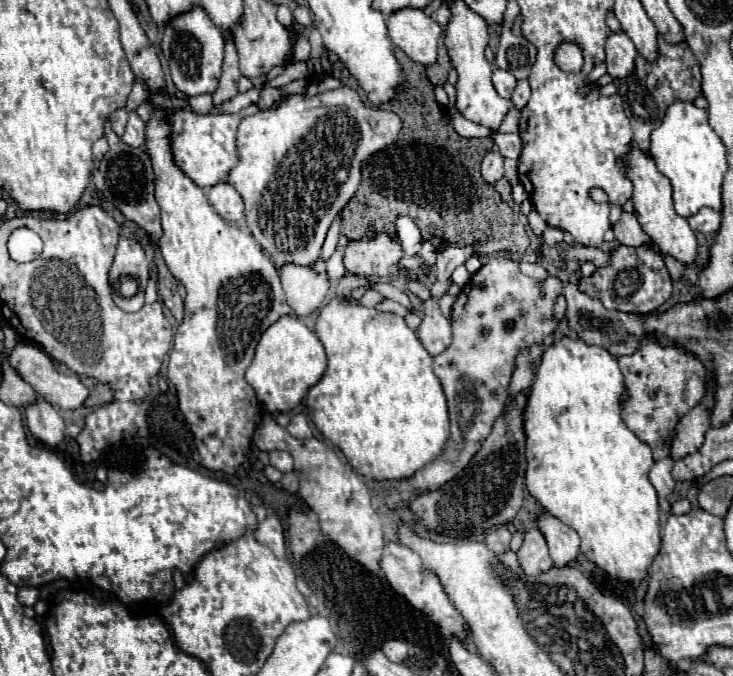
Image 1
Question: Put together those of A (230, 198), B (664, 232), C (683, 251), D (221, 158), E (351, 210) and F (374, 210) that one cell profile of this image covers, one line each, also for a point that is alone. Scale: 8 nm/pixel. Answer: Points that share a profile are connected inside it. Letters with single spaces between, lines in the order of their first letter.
A
B C
D
E F

